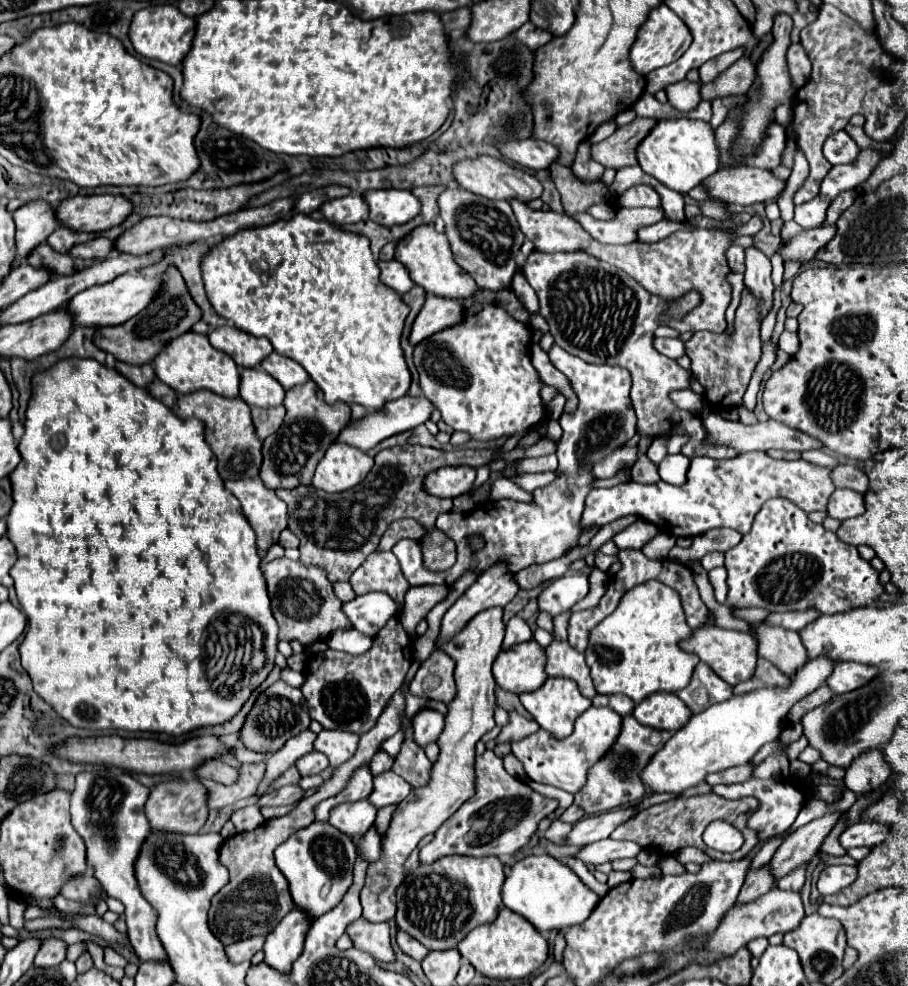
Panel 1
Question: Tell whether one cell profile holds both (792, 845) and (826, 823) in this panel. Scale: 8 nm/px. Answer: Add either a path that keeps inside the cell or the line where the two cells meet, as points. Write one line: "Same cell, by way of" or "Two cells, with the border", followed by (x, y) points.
Same cell, by way of (805, 832)

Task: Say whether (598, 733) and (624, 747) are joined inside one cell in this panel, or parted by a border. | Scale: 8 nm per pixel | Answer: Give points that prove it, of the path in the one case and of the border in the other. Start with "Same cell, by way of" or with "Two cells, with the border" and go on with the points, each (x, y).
Two cells, with the border (573, 796), (586, 784), (587, 772), (611, 751), (612, 745), (615, 745), (621, 733), (622, 717)

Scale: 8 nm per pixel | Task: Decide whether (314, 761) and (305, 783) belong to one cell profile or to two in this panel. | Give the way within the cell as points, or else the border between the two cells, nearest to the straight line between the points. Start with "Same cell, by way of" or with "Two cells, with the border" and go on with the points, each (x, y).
Two cells, with the border (302, 777), (323, 773), (323, 771), (327, 769), (330, 765)

